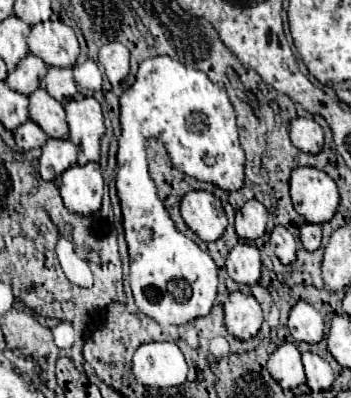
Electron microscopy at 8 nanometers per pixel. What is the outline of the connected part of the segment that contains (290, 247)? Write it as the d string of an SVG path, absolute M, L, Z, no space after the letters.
M277 225L277 227L271 231L269 243L271 243L273 253L277 255L277 259L279 259L283 265L289 265L289 263L295 261L295 253L297 253L297 249L295 249L295 239L293 239L293 235L291 235L285 227Z

